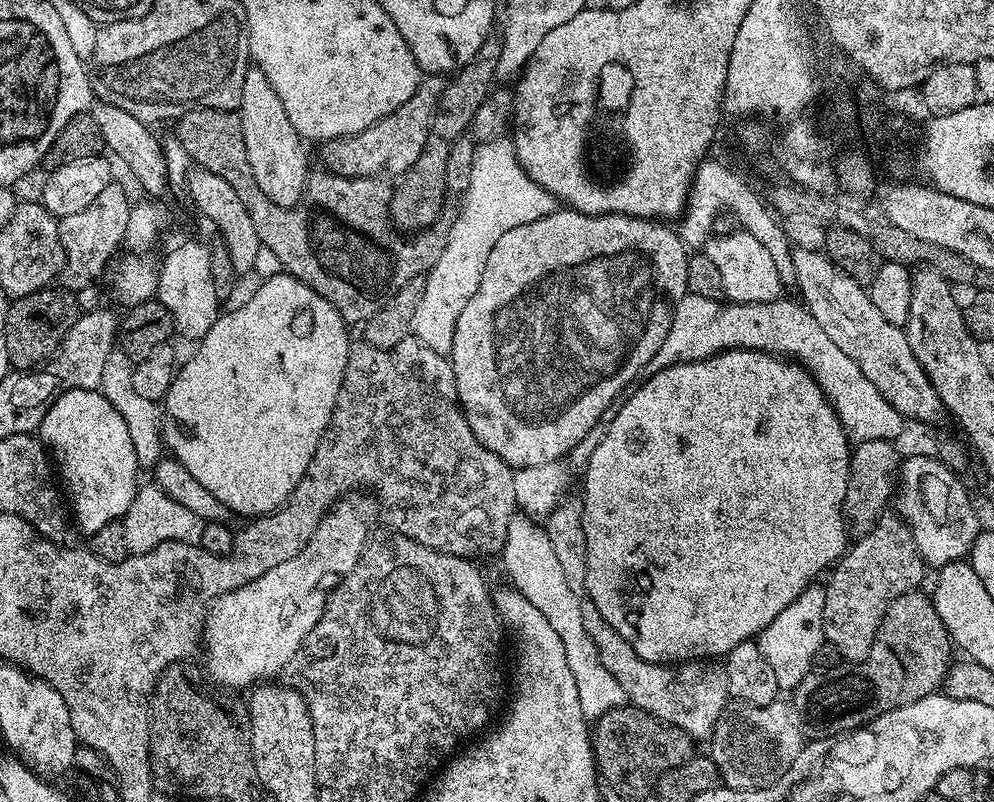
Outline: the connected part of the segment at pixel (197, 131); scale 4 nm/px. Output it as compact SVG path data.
M195 108L175 121L174 137L185 147L186 154L191 156L199 167L210 170L210 174L218 174L230 182L230 186L238 193L238 199L250 210L250 219L254 222L254 230L258 230L258 238L265 249L272 251L272 256L281 264L287 275L301 280L310 290L314 290L349 325L363 325L378 310L382 310L386 299L384 287L388 284L388 271L392 271L393 285L399 286L414 278L424 276L442 258L442 250L446 250L447 231L425 230L412 235L404 235L399 231L384 232L386 224L386 188L380 185L379 179L371 176L339 176L331 170L313 171L308 177L308 186L304 196L295 208L283 208L272 204L262 190L258 190L258 182L254 182L254 174L250 170L250 162L246 158L246 142L242 138L242 122L239 111L214 110L213 108Z

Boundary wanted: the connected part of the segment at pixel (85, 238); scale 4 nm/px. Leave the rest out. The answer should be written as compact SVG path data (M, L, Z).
M114 182L106 186L106 190L102 190L102 194L98 194L98 198L90 202L90 206L86 206L86 210L59 217L60 241L64 247L62 284L65 289L84 288L91 280L98 279L100 275L101 279L105 275L106 269L125 243L124 235L127 233L132 207L130 201L128 202L127 190L120 182Z

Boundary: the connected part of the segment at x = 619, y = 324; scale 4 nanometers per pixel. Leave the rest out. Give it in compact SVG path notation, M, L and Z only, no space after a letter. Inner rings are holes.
M557 210L526 226L514 226L514 230L502 234L502 238L494 242L494 250L490 250L490 258L486 258L486 266L482 270L482 282L478 282L478 294L466 302L458 317L458 326L454 326L450 359L460 406L470 422L470 430L474 430L474 438L478 438L486 450L498 454L498 458L505 460L512 469L555 464L563 461L567 452L575 453L576 447L589 439L587 436L591 434L592 427L600 419L605 419L604 411L621 399L620 391L640 371L643 373L647 369L650 358L654 358L658 346L662 346L662 338L666 338L670 330L676 303L689 295L686 270L690 252L680 239L679 231L668 227L672 226L642 216L588 216L575 210Z

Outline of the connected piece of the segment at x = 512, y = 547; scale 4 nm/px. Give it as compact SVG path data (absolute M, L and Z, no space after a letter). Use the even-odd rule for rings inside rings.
M517 512L513 515L507 527L506 542L501 548L500 558L504 560L511 585L545 615L546 622L558 633L558 638L561 638L567 662L574 673L574 682L577 683L584 718L597 720L602 714L623 707L627 703L625 691L615 681L610 670L602 665L597 647L586 633L586 626L582 621L582 598L568 585L562 562L555 556L554 546L550 544L549 535L544 531L543 525L524 513Z

